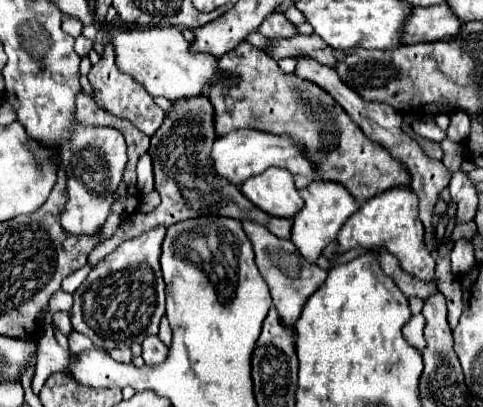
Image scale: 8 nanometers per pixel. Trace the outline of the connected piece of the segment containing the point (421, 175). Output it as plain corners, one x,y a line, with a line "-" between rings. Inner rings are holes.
304,55
298,57
298,65
296,65
294,73
298,77
314,81
322,89
326,89
342,105
342,109
352,117
352,121
358,123
358,127
364,131
364,135
368,139
380,143
392,157
396,157
404,165
404,169
410,173
410,187
420,197
420,221
424,223
424,229
426,229
426,249
432,253
432,251
438,251
442,245
450,243
450,237
436,239
436,229
434,229
434,223
432,223
432,215
434,215
434,205
436,205
440,193
450,185
452,173
444,167
442,161
430,159
410,135
404,135
402,115
396,109
390,109
390,105
386,105
386,103
366,103
366,101
362,101
362,97
358,97
358,93
354,93
350,87
346,87
342,83
342,79
338,77
338,73
334,73
334,69
314,61
312,57
304,57

